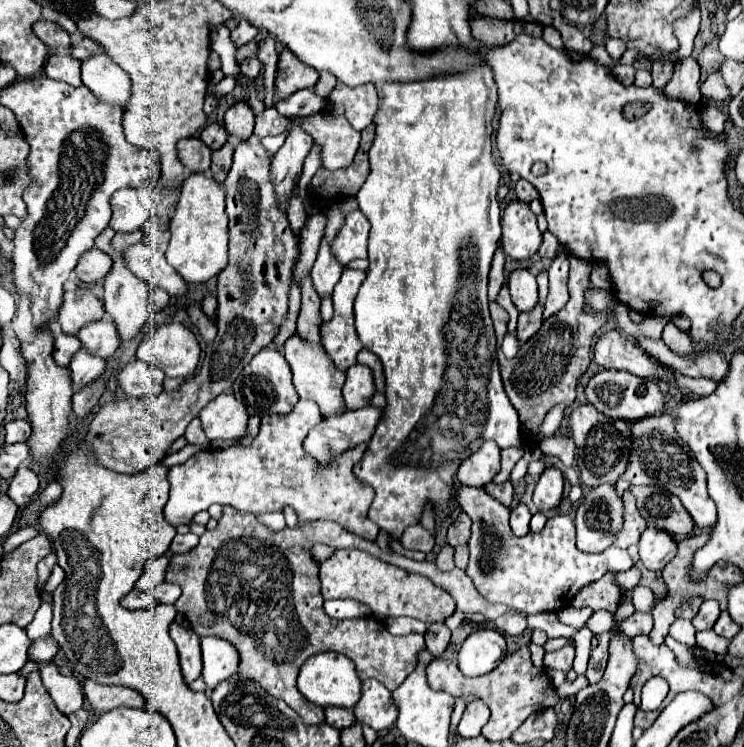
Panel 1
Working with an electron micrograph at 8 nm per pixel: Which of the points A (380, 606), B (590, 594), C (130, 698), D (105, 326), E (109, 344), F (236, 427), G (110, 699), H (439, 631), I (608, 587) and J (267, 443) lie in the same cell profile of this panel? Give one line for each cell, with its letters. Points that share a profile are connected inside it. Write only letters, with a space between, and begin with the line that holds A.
A
B I
C G
D E
F
H
J

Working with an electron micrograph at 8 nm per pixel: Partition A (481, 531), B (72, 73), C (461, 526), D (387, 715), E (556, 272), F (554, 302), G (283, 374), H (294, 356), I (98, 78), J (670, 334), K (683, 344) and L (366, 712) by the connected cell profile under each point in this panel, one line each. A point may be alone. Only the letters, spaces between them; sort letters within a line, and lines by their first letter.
A
B
C
D L
E F
G
H
I
J K

